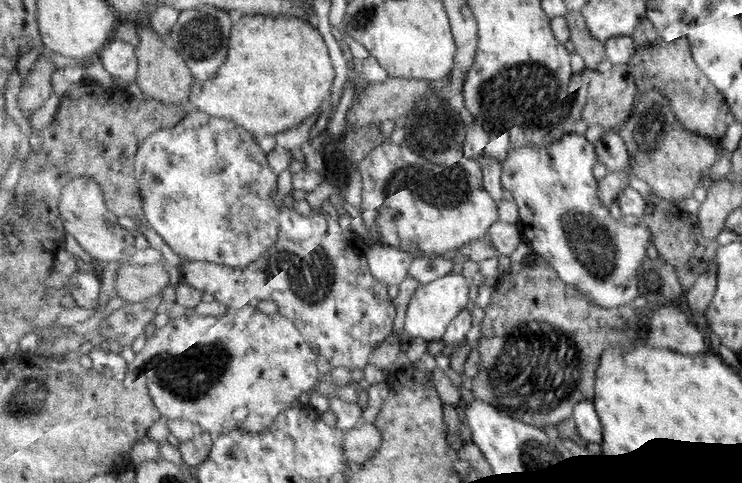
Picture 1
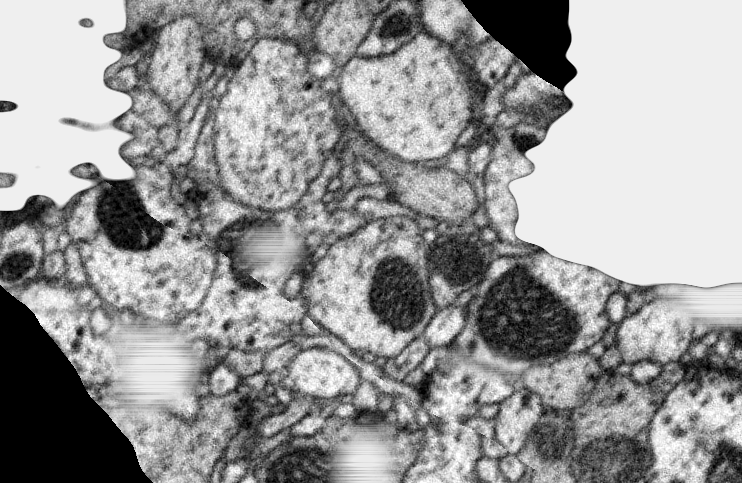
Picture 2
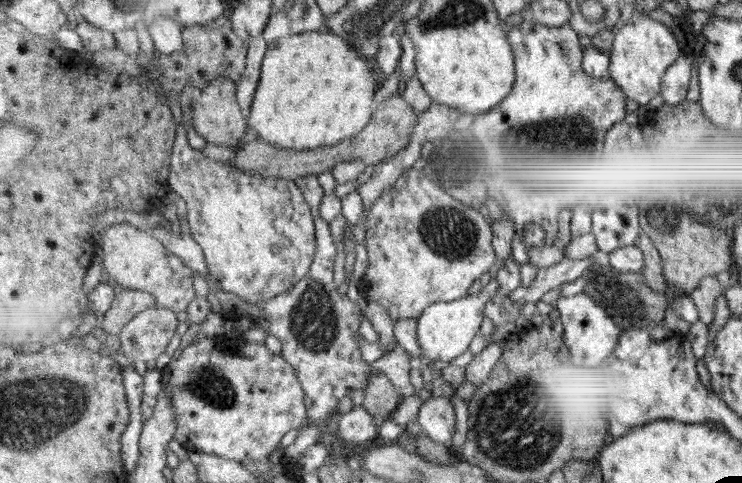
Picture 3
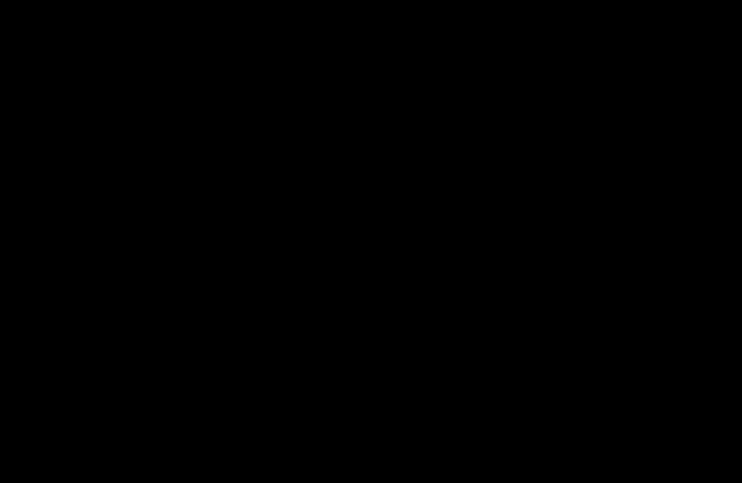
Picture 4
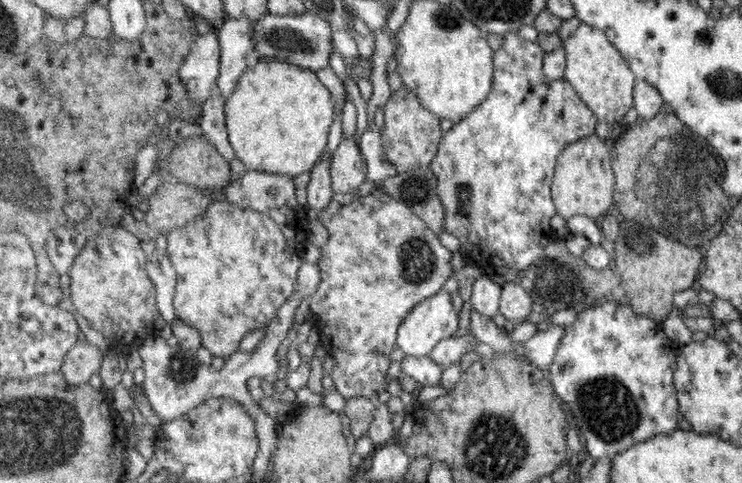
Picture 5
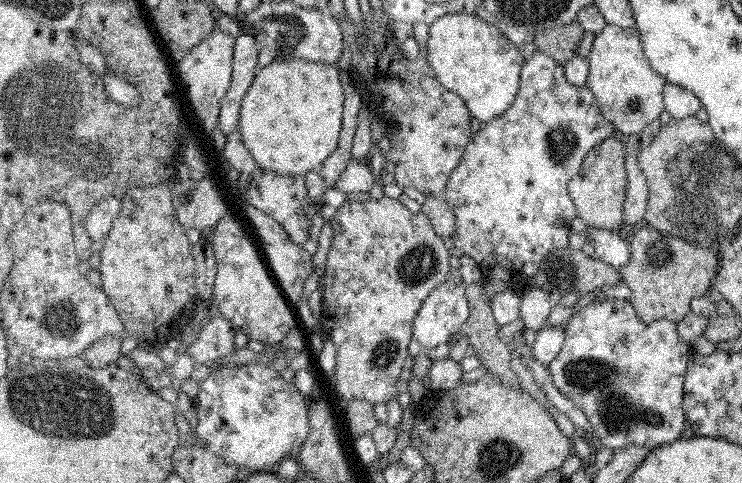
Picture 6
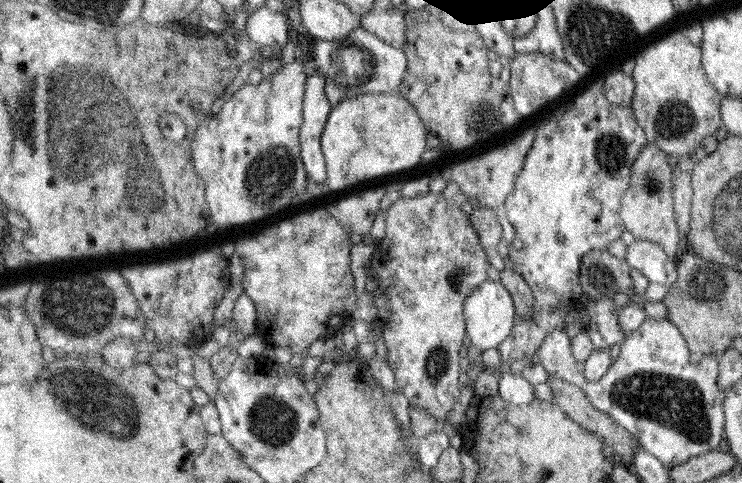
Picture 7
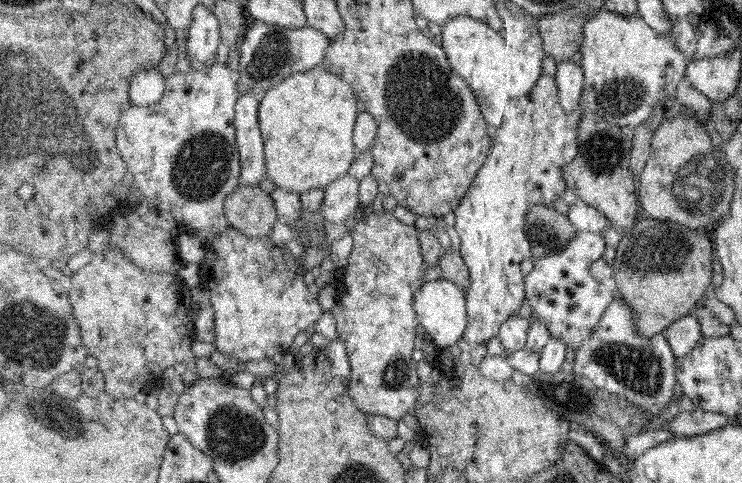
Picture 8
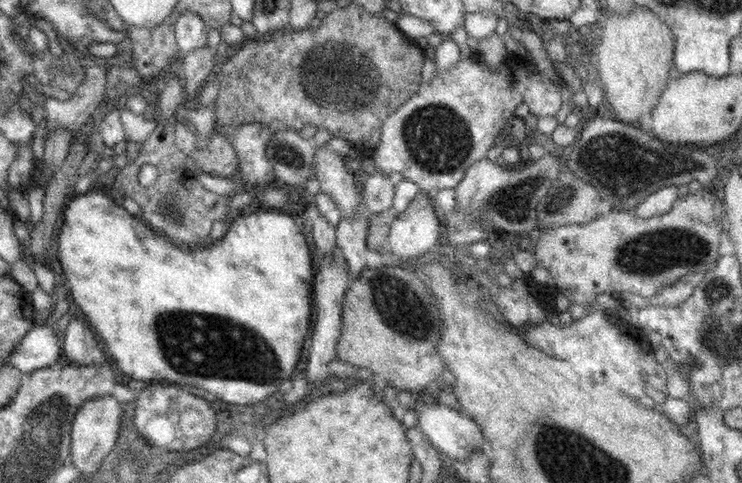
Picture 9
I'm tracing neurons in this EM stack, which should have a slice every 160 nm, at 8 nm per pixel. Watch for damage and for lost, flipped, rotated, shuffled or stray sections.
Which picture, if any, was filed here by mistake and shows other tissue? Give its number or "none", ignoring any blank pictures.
9

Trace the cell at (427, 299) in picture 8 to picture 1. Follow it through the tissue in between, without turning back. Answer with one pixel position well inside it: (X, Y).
(434, 307)

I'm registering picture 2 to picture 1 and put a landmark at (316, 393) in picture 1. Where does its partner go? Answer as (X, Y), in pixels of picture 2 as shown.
(174, 326)

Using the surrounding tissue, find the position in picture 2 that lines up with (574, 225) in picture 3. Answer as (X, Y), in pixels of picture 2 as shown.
(478, 389)

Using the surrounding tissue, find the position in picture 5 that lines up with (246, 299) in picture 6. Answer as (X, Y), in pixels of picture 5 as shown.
(210, 322)

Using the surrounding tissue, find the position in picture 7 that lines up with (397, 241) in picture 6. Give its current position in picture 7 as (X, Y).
(452, 240)

